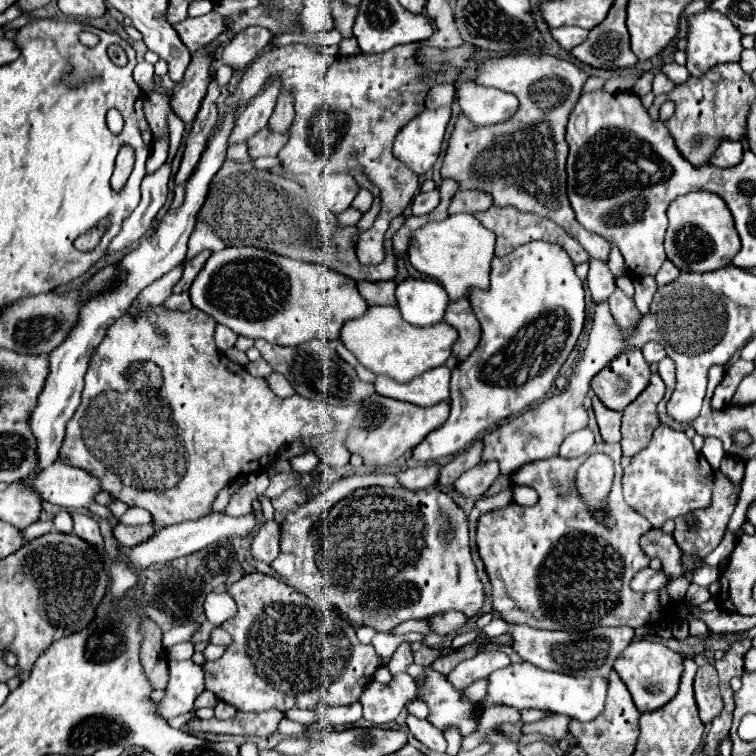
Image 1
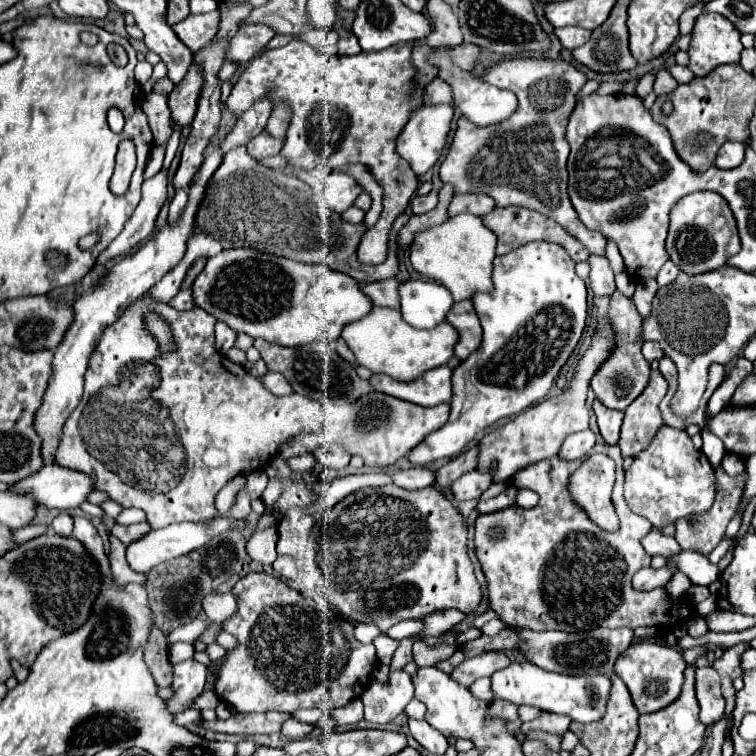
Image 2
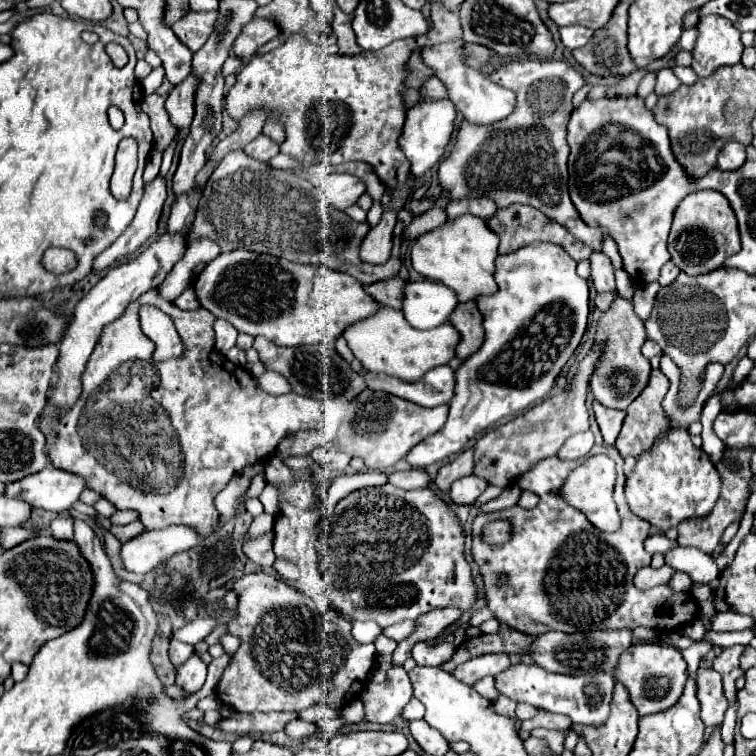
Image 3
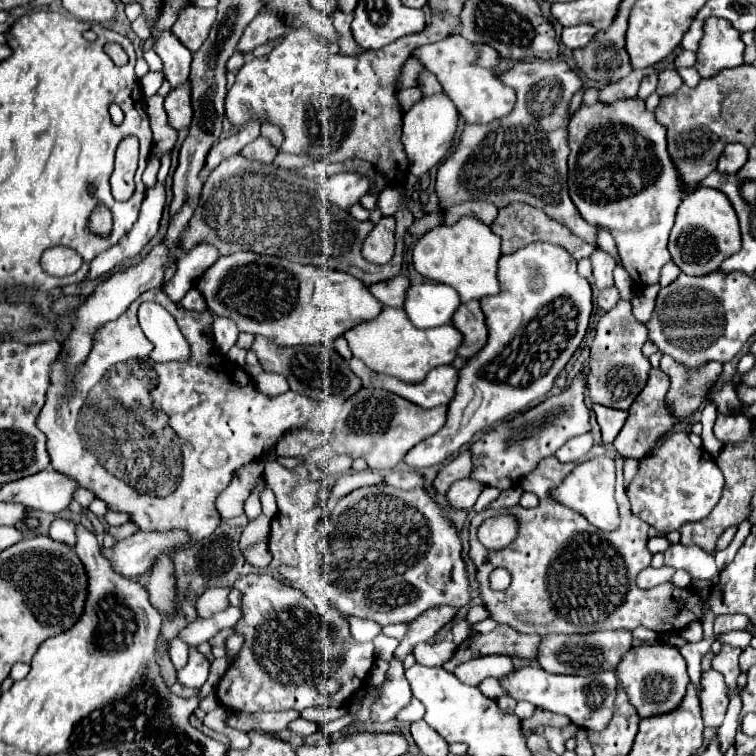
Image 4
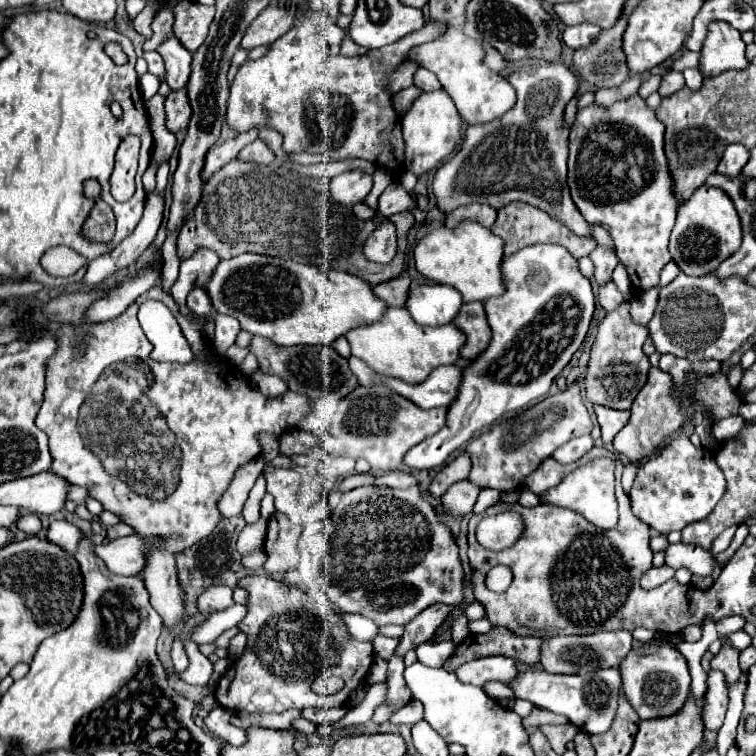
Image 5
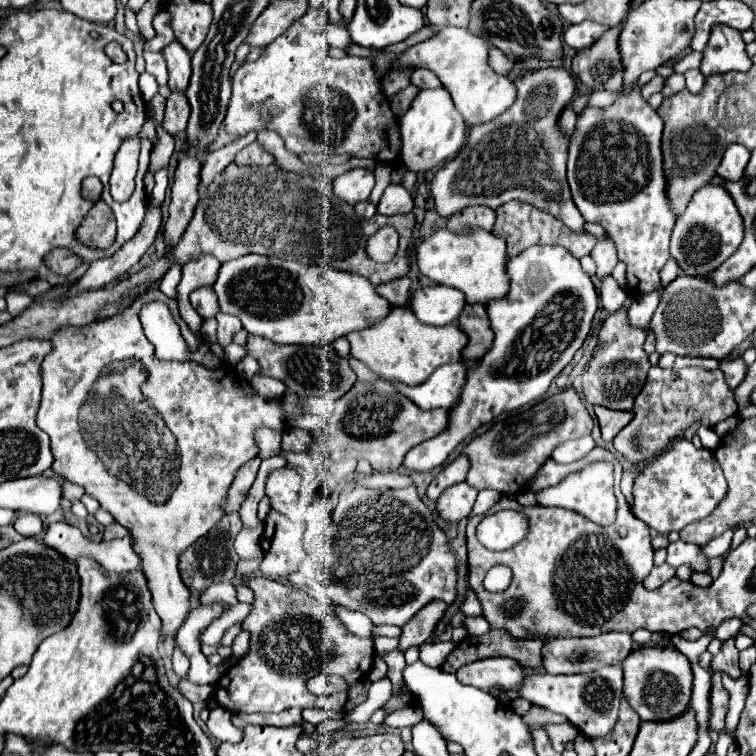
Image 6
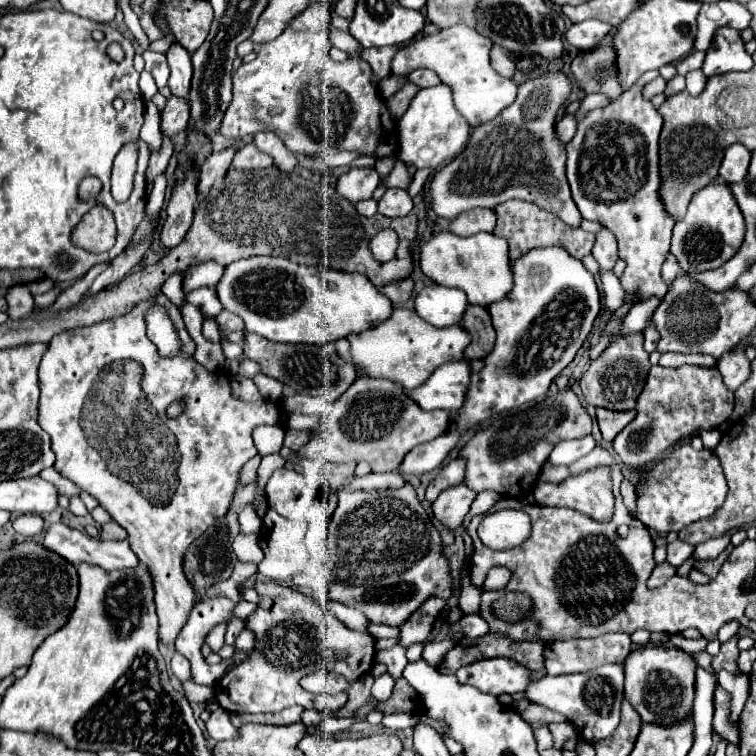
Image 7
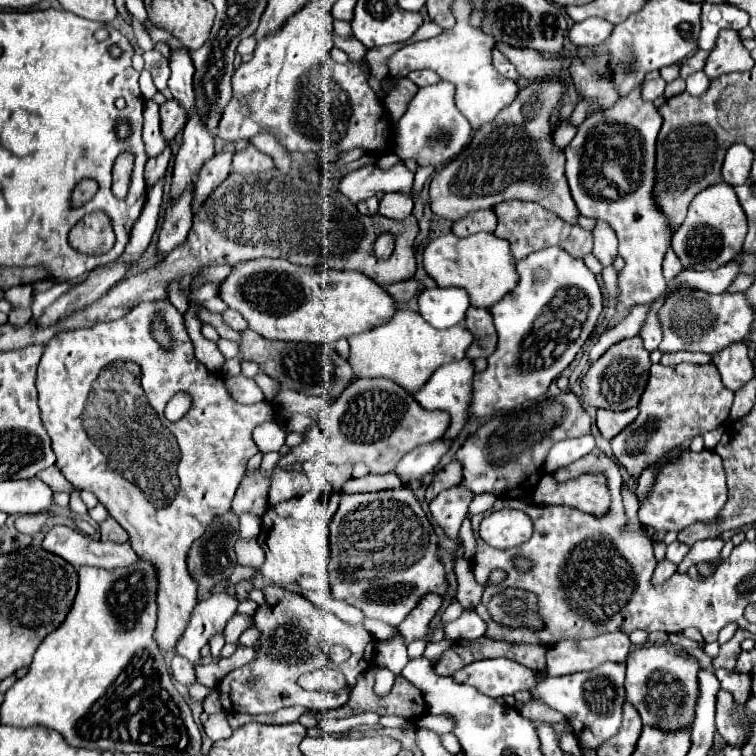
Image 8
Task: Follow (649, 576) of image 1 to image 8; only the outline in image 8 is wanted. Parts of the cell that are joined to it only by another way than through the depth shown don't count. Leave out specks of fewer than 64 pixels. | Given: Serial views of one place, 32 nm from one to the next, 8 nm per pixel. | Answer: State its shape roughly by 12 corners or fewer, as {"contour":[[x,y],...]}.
{"contour":[[660,560],[652,584],[662,584],[676,572],[676,564]]}

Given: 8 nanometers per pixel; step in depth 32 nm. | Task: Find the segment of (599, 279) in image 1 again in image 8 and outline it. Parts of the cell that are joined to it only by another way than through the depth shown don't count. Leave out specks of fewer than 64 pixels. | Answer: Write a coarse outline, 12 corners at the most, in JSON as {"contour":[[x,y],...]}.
{"contour":[[596,220],[592,254],[604,266],[618,256],[608,222]]}

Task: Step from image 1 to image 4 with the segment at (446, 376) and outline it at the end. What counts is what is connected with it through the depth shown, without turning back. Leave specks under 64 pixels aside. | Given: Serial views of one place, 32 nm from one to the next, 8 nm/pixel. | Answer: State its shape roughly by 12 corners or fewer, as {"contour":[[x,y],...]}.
{"contour":[[355,357],[362,386],[386,388],[420,408],[448,406],[454,366],[438,366],[418,384],[372,372]]}

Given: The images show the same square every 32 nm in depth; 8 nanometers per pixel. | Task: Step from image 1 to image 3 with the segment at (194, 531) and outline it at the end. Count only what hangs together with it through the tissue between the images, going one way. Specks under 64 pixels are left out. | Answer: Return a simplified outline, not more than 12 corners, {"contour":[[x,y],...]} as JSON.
{"contour":[[192,528],[142,532],[122,544],[122,568],[148,574],[204,538]]}

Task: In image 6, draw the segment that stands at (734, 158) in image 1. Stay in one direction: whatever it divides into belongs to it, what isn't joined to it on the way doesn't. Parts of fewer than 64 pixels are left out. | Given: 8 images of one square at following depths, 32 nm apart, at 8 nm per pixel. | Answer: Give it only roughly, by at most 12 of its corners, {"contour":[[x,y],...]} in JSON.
{"contour":[[730,144],[718,168],[724,180],[742,180],[750,150]]}

